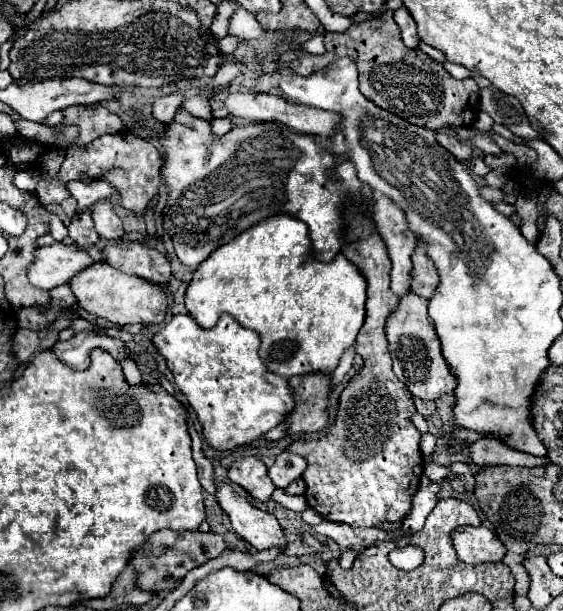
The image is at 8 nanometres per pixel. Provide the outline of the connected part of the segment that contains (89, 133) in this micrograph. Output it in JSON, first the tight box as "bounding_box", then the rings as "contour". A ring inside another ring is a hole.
{"bounding_box":[64,106,126,144],"contour":[[[68,106],[64,110],[64,122],[80,128],[80,136],[74,140],[76,144],[90,144],[104,134],[118,134],[126,128],[122,120],[104,106]]]}

